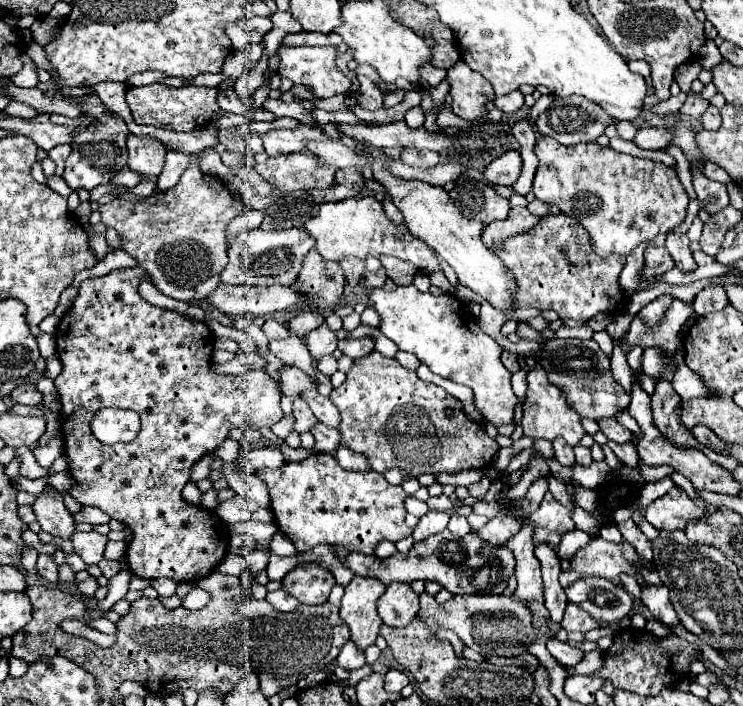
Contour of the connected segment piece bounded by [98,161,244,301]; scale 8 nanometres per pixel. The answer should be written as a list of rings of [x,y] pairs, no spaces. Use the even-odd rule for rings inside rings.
[[[194,161],[182,173],[180,181],[172,189],[158,191],[144,203],[130,203],[124,199],[114,199],[106,205],[100,205],[98,211],[102,215],[102,223],[106,227],[116,229],[122,249],[140,263],[140,267],[150,275],[154,287],[160,293],[180,299],[180,301],[190,301],[192,297],[204,299],[220,283],[220,271],[228,263],[228,245],[226,245],[224,231],[228,223],[244,211],[244,203],[232,197],[232,193],[228,191],[222,179],[202,173],[198,163]]]

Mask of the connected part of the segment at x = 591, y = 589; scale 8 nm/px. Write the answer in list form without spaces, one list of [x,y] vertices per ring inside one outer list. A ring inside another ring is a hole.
[[[580,577],[576,583],[564,589],[570,603],[580,605],[586,613],[600,619],[602,627],[628,617],[632,613],[632,597],[622,585],[602,577]]]

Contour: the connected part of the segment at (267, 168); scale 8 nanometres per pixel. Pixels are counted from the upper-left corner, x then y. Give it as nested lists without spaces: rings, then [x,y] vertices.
[[[310,151],[268,159],[262,165],[254,165],[254,171],[266,181],[272,181],[282,195],[298,189],[326,189],[332,185],[336,173],[336,169],[320,165],[318,157]]]

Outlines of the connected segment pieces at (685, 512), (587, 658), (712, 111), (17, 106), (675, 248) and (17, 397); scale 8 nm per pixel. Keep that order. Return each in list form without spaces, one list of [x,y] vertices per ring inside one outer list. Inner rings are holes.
[[[674,487],[648,507],[646,521],[652,523],[656,529],[676,531],[684,529],[688,521],[700,519],[704,513],[706,511],[700,511],[680,487]]]
[[[595,649],[584,654],[583,660],[574,667],[575,674],[589,675],[600,669],[604,663],[600,649]]]
[[[708,107],[708,111],[702,115],[702,125],[704,129],[708,131],[718,131],[720,125],[722,125],[722,119],[720,119],[720,111],[716,107]]]
[[[10,103],[8,107],[6,107],[6,113],[8,115],[12,115],[12,117],[34,117],[36,113],[30,109],[30,107],[26,107],[24,103]]]
[[[670,233],[666,239],[666,249],[674,257],[676,267],[682,271],[694,271],[696,269],[696,261],[692,257],[688,243],[690,243],[688,235],[680,235],[680,233]]]
[[[18,385],[10,397],[22,405],[42,405],[42,393],[36,389],[36,385]]]

